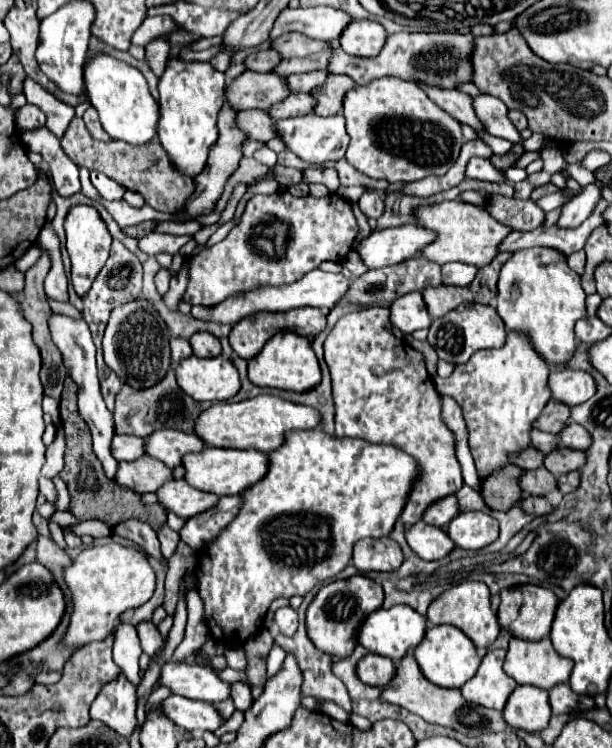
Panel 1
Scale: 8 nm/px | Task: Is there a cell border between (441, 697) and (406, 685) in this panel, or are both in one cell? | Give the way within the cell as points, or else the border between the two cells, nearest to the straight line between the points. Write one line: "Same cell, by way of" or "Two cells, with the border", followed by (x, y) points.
Same cell, by way of (422, 700)

